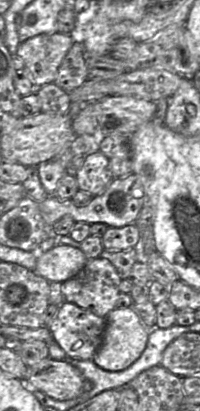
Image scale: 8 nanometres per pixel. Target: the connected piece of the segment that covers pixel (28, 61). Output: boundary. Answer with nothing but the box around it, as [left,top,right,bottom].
[19,32,74,88]

